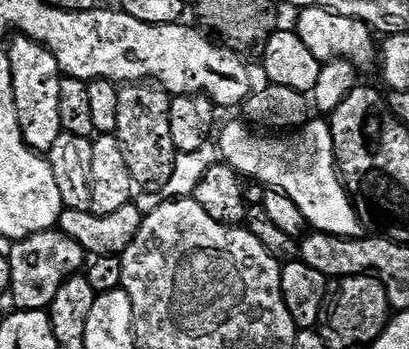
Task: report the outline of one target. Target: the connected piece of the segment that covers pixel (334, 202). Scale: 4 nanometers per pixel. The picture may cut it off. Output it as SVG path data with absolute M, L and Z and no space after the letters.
M312 120L300 130L282 136L263 136L267 138L258 138L246 121L231 122L218 131L219 156L244 179L262 182L264 187L289 196L301 208L301 216L305 216L312 231L338 238L358 238L364 233L364 223L336 167L330 121L319 121L323 122Z

